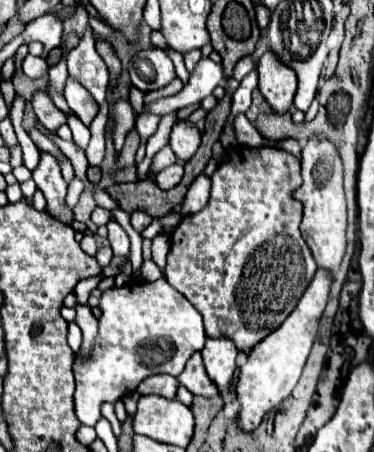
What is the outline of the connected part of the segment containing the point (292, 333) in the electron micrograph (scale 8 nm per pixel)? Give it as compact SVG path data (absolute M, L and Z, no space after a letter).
M319 269L315 273L315 279L311 281L307 291L299 299L297 307L289 315L289 319L281 327L277 327L271 335L267 335L263 341L259 341L255 345L255 349L247 355L245 365L239 369L239 379L237 379L237 387L235 387L237 401L241 405L241 409L237 413L237 425L243 433L253 431L263 421L265 413L269 413L283 399L287 399L287 395L297 385L303 365L307 361L307 355L311 351L313 339L317 335L321 313L327 305L329 285L331 285L331 275L327 275Z

